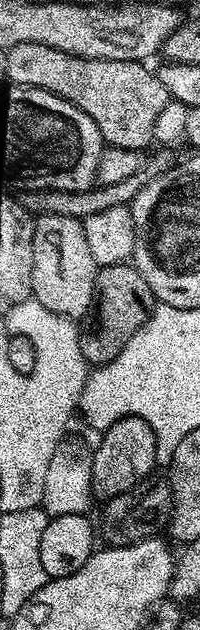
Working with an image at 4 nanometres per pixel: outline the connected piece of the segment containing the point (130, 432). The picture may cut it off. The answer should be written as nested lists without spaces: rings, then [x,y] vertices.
[[[137,416],[117,420],[105,431],[102,431],[99,447],[94,447],[91,459],[93,472],[91,473],[91,493],[96,499],[106,500],[113,496],[121,496],[121,492],[129,492],[143,478],[156,469],[155,437],[153,428],[145,424]]]

